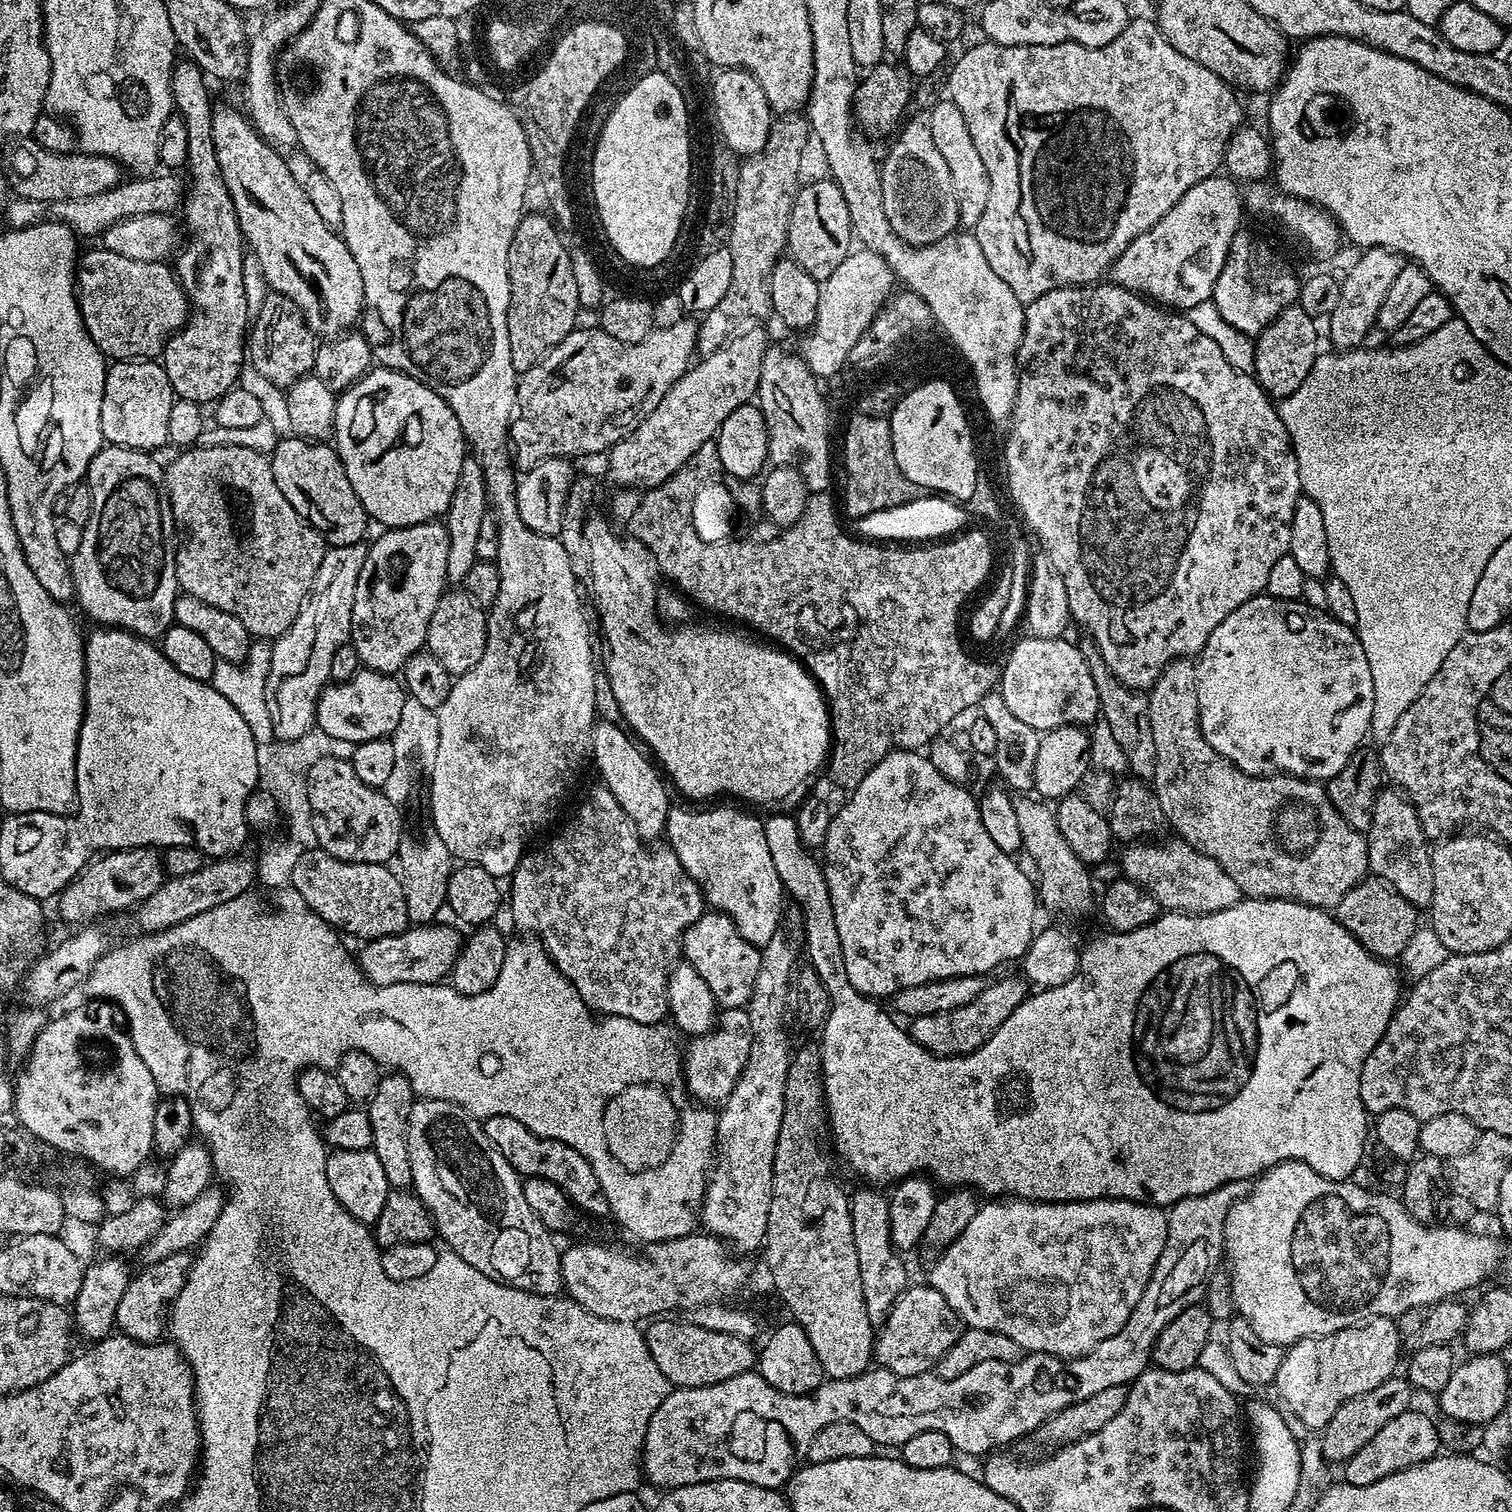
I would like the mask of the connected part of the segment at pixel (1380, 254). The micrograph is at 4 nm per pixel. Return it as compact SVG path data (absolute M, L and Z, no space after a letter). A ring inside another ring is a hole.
M1370 248L1359 253L1361 256L1348 268L1348 273L1340 280L1338 306L1334 306L1332 315L1327 317L1328 336L1340 350L1359 348L1365 343L1368 331L1376 328L1378 310L1386 300L1386 290L1390 290L1394 278L1404 268L1405 257L1399 252L1390 252L1387 248Z

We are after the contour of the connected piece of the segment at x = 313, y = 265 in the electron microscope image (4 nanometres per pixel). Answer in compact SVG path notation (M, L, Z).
M236 108L212 109L212 137L216 161L224 179L226 190L234 202L240 230L244 233L251 255L258 258L258 266L271 291L282 294L294 302L304 315L309 330L320 338L335 338L355 329L361 319L360 311L365 311L364 279L362 270L350 254L343 235L336 236L333 225L328 224L310 202L303 183L288 169L288 164L275 152L273 145L257 131L255 124L240 114Z

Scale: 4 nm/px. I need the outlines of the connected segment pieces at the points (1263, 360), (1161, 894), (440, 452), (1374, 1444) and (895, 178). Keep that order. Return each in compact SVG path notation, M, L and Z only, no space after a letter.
M1289 306L1255 337L1256 352L1251 353L1252 372L1269 396L1273 398L1292 396L1294 390L1302 386L1306 374L1310 374L1312 363L1318 355L1316 324L1317 321L1307 316L1300 307Z
M1171 838L1165 844L1156 842L1132 842L1120 856L1120 868L1132 883L1140 885L1155 898L1161 909L1186 912L1189 916L1201 916L1218 910L1226 910L1240 903L1242 893L1238 882L1198 850L1194 850L1185 840Z
M383 366L373 367L360 377L347 392L339 393L338 423L334 433L337 449L388 448L377 460L363 464L356 460L345 463L344 469L369 517L385 529L409 528L415 524L431 524L439 521L452 507L456 489L460 487L460 475L466 459L466 441L454 410L441 396L434 394L422 382Z
M1409 1410L1398 1414L1391 1422L1386 1422L1358 1454L1354 1454L1342 1465L1343 1483L1350 1486L1374 1486L1374 1482L1382 1482L1382 1478L1390 1478L1390 1474L1398 1474L1407 1468L1418 1466L1427 1460L1433 1460L1441 1451L1437 1421L1431 1420L1424 1412Z
M899 141L891 144L880 164L880 200L892 232L916 247L933 244L951 235L960 224L960 204L948 160L944 155L940 157L944 172L949 172L948 180L944 180L944 188L940 188L940 180L932 176L932 168L928 168L920 156L912 156L912 152L908 152L908 145Z

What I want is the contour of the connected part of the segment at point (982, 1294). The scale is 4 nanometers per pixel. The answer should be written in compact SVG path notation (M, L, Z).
M996 1198L991 1202L981 1203L974 1218L971 1218L970 1224L958 1234L958 1238L951 1245L939 1253L941 1256L933 1262L932 1269L928 1272L927 1283L934 1290L938 1290L938 1294L942 1294L944 1301L952 1307L952 1311L967 1327L1006 1334L1006 1338L1014 1338L1014 1342L1018 1342L1018 1346L1025 1353L1045 1352L1067 1362L1077 1356L1092 1352L1098 1346L1098 1342L1118 1334L1118 1330L1126 1326L1134 1306L1138 1306L1138 1298L1142 1298L1142 1290L1146 1290L1150 1282L1150 1274L1154 1274L1154 1266L1166 1246L1167 1233L1167 1211L1154 1204L1140 1204L1137 1200L1037 1202L1015 1198Z

